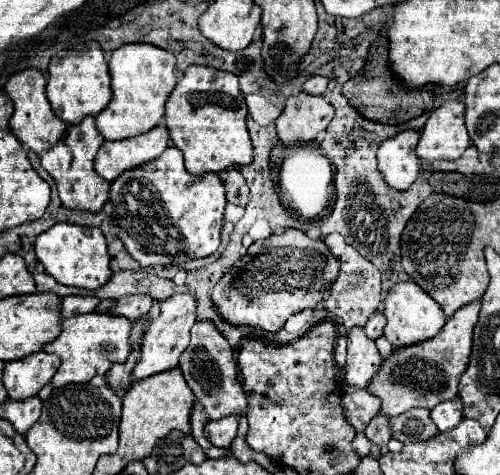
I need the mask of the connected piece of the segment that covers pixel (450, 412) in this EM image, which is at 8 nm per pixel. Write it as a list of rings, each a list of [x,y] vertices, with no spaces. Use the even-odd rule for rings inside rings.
[[[458,398],[454,400],[446,400],[446,402],[440,402],[438,406],[432,408],[432,420],[436,424],[436,428],[440,432],[446,432],[446,430],[452,430],[460,424],[462,420],[462,402]]]

